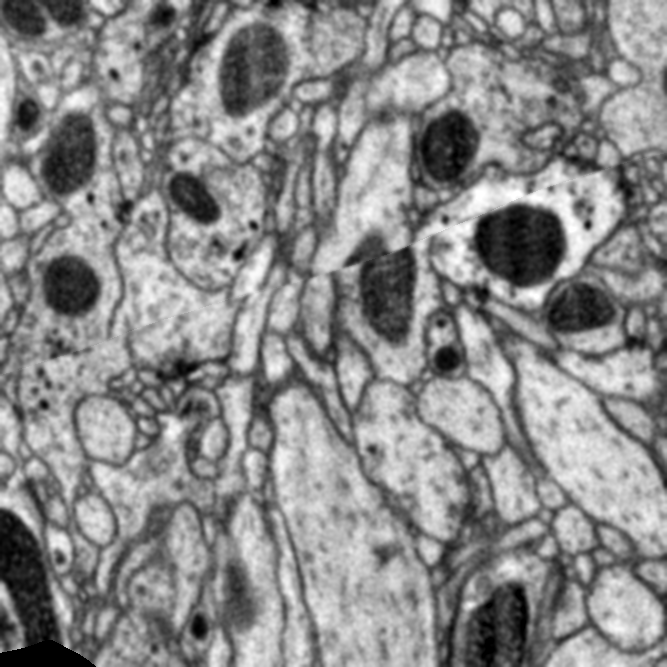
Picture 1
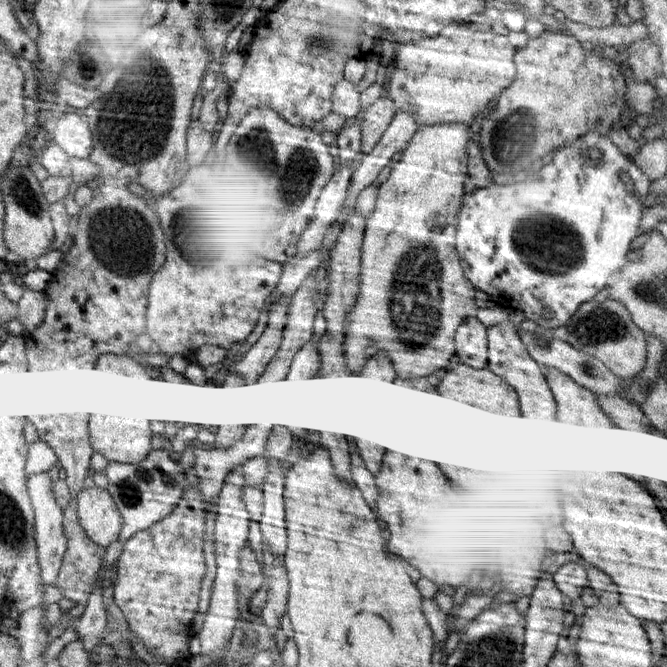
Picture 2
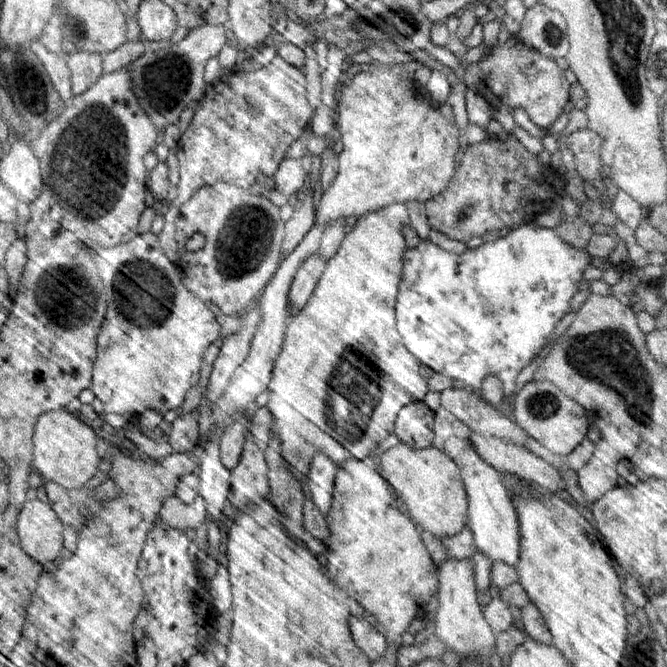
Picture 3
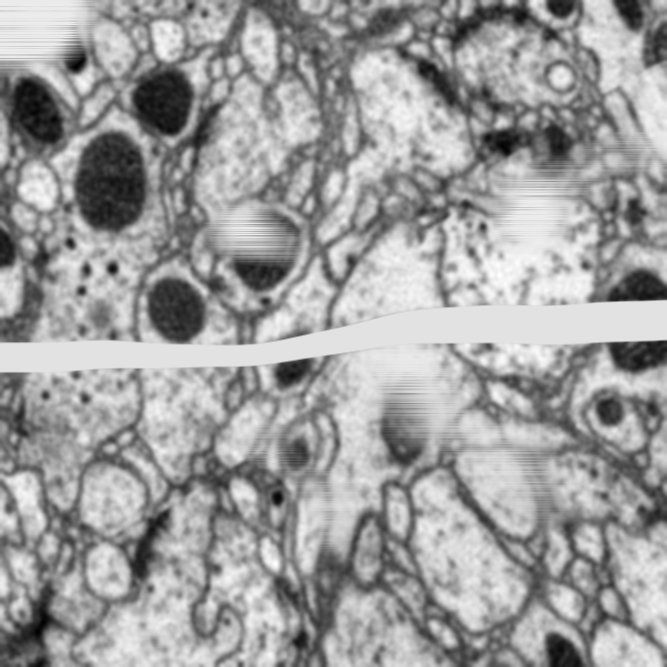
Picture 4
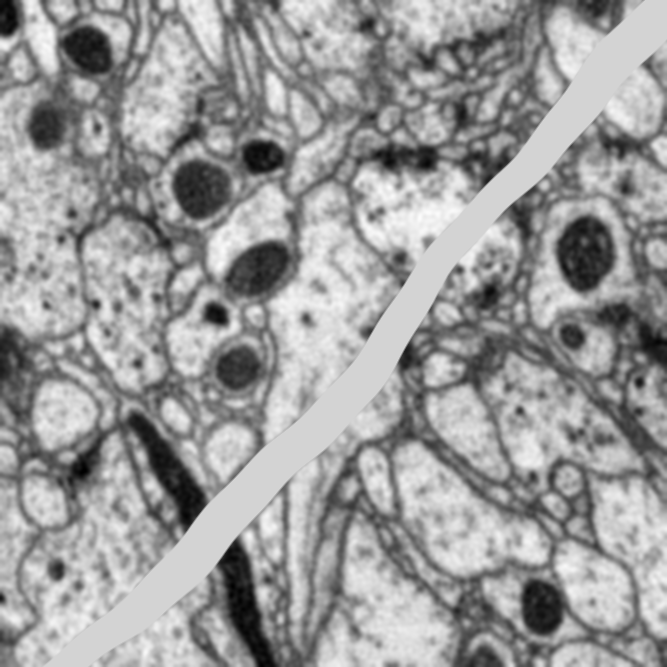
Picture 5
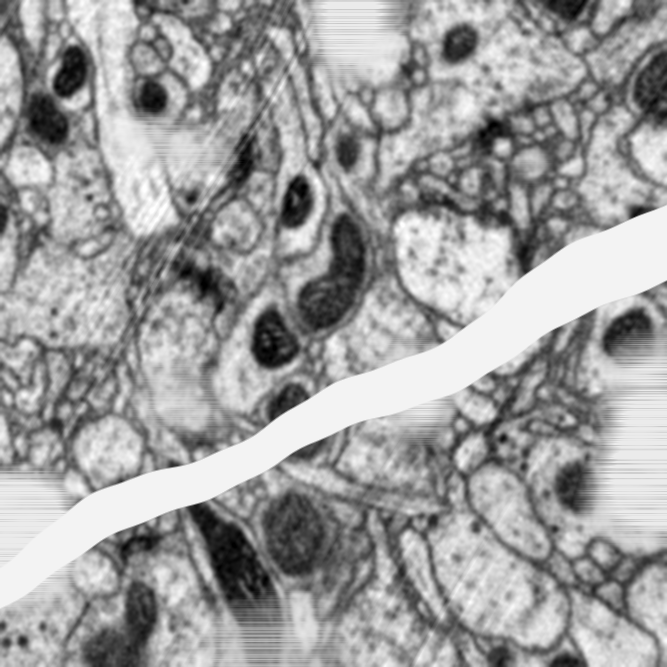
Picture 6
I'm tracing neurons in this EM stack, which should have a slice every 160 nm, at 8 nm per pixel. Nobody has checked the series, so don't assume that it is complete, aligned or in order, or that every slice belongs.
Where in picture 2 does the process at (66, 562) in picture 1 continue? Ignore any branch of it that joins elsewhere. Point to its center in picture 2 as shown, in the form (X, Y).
(52, 540)

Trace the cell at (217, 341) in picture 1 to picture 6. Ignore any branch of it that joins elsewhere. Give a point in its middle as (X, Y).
(177, 339)

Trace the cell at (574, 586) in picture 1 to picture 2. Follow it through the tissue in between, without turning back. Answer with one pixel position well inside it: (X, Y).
(566, 658)

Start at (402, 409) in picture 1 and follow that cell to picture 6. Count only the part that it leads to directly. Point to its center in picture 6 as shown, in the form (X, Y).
(490, 590)

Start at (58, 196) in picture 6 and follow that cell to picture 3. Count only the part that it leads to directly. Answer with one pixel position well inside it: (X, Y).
(92, 158)

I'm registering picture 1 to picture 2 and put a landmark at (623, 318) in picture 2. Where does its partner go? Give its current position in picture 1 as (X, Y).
(597, 299)

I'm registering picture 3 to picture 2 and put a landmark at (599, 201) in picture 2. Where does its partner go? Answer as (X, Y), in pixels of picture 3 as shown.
(547, 276)

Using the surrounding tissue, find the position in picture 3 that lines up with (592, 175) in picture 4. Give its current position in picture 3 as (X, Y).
(553, 213)

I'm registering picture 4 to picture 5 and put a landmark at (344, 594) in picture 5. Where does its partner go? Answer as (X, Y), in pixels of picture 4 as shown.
(365, 638)

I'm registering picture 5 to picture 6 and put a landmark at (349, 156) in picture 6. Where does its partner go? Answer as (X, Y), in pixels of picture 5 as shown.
(292, 111)

